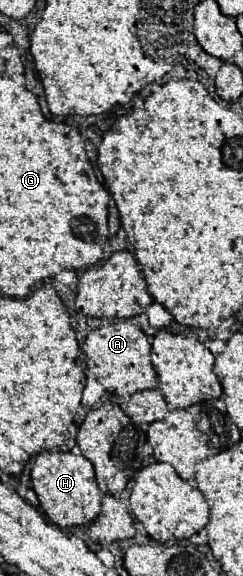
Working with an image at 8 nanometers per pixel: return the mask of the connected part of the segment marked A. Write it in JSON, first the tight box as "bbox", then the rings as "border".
{"bbox":[85,319,159,395],"border":[[[113,319],[111,323],[95,329],[85,339],[85,353],[91,361],[89,373],[109,391],[119,395],[131,395],[143,389],[155,389],[159,385],[155,369],[151,365],[151,345],[147,335],[133,323]]]}

